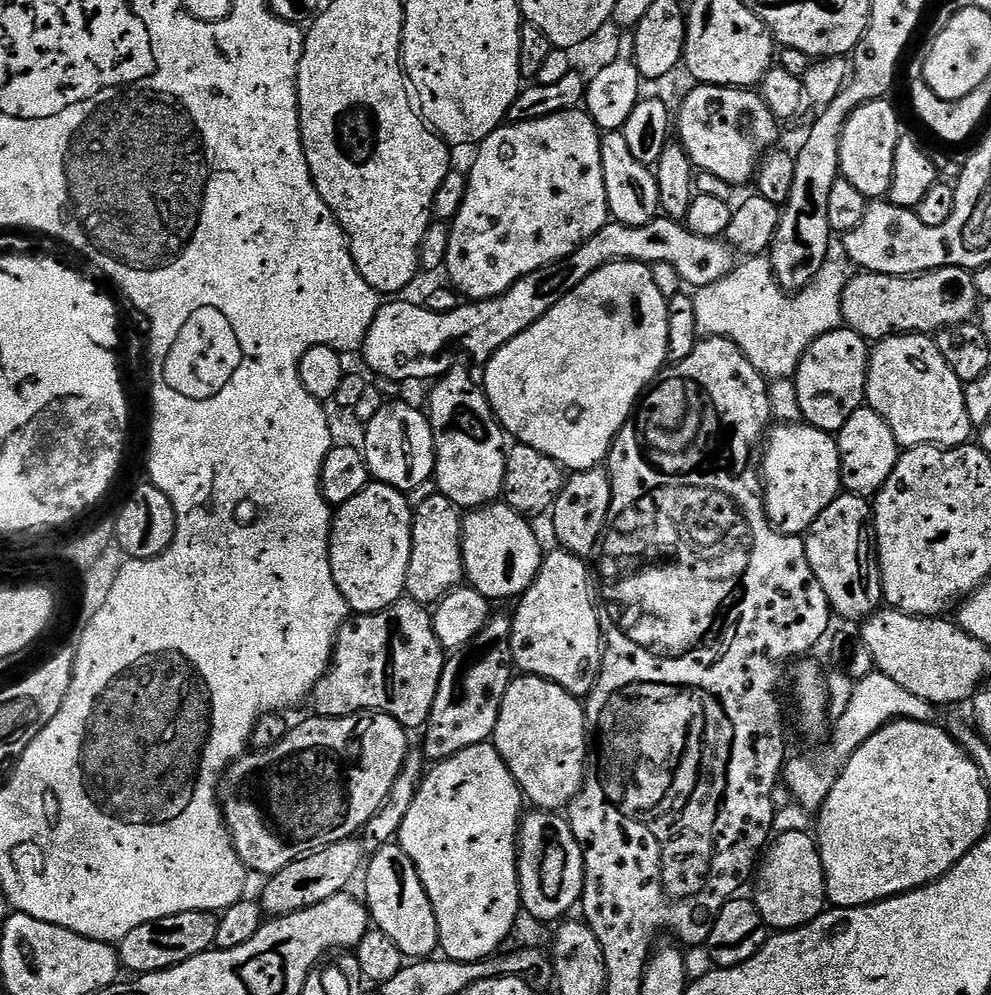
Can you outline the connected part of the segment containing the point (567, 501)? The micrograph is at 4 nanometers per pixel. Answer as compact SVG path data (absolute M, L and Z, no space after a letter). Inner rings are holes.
M603 467L591 468L585 472L573 472L567 477L564 483L564 489L560 492L556 503L550 509L552 516L552 532L556 535L556 540L561 549L570 553L572 556L588 558L592 551L597 551L601 543L604 528L608 524L608 515L610 514L610 502L612 501L612 478Z

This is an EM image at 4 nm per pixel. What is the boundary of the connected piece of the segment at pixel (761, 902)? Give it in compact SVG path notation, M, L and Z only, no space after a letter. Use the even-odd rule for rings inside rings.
M788 830L769 843L754 876L752 901L764 923L776 932L803 927L820 915L826 906L827 888L819 845L811 833Z

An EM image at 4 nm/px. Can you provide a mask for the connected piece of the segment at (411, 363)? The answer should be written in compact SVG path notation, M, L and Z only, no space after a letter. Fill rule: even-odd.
M657 218L637 228L609 222L574 254L522 278L493 300L464 302L450 313L434 313L426 307L411 305L402 298L393 299L396 300L393 304L381 303L362 345L364 360L369 368L367 371L377 372L384 380L432 382L463 364L483 366L496 351L506 346L506 342L510 342L510 338L534 326L538 318L554 310L566 294L582 286L582 282L586 282L586 278L602 266L617 262L649 266L669 264L678 270L685 285L692 284L693 289L698 289L730 274L734 267L732 256L733 249L723 239L695 236L683 223L667 218Z

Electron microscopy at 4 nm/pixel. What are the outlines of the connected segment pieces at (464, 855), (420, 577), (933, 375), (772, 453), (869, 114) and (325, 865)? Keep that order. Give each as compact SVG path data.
M492 742L475 744L439 761L435 766L427 769L424 779L420 781L418 794L414 798L414 802L410 802L410 811L406 813L406 818L402 818L398 843L402 850L406 850L410 862L414 862L414 866L418 870L418 878L422 878L422 886L430 898L432 909L438 922L438 930L440 931L438 948L447 959L470 962L471 964L475 964L478 960L487 960L493 954L501 951L500 943L511 934L512 927L516 924L516 915L521 915L522 912L520 870L518 867L518 837L520 834L520 822L525 812L526 797L520 791L520 784L514 778L512 771L506 766L506 762L498 754L495 743Z
M439 494L428 496L414 508L410 566L406 570L407 599L417 604L435 606L465 583L464 530L462 512L450 498Z
M931 335L887 336L871 349L864 391L866 404L890 426L901 449L967 445L971 436L973 439L974 425L966 410L964 389L954 370L946 366L946 358L942 358Z
M784 422L776 427L767 433L766 447L763 449L763 467L766 469L763 477L764 509L768 512L768 521L773 528L785 532L787 536L800 536L807 533L812 523L822 514L822 510L826 510L826 506L830 506L830 502L834 502L836 497L841 495L840 445L833 433L813 428L807 422Z
M885 98L866 102L860 106L846 122L840 143L840 174L843 180L850 182L858 194L869 201L876 202L887 197L890 182L894 178L894 150L902 135L900 116L892 109L891 99Z
M349 838L297 856L300 856L297 860L296 857L289 859L288 865L263 881L264 893L258 896L258 900L269 917L288 916L318 902L326 902L326 898L345 891L348 883L355 878L356 871L357 876L361 871L366 860L366 849L359 839Z

